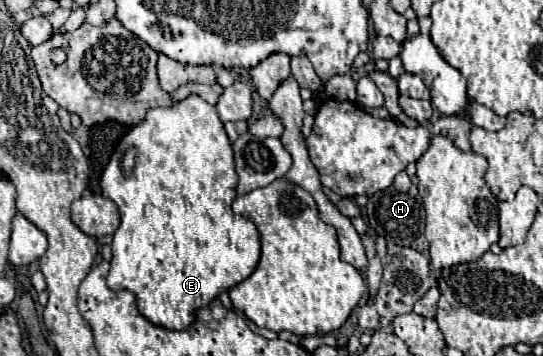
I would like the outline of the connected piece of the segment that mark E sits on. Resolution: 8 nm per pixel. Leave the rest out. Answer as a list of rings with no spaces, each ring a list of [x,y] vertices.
[[[190,94],[188,98],[176,102],[174,106],[166,106],[166,108],[152,108],[148,110],[148,114],[144,116],[144,122],[132,126],[122,140],[118,142],[116,150],[110,156],[108,166],[102,172],[100,178],[100,188],[102,188],[102,196],[110,198],[120,212],[120,226],[114,232],[114,242],[112,242],[112,260],[110,260],[110,272],[108,272],[108,288],[110,290],[130,290],[136,294],[138,298],[138,306],[140,312],[156,326],[162,328],[170,328],[170,330],[184,330],[192,324],[194,320],[194,310],[206,306],[210,300],[214,300],[222,290],[230,290],[230,286],[242,282],[244,278],[248,278],[260,258],[260,236],[256,226],[244,218],[244,216],[232,216],[232,200],[236,198],[236,184],[238,184],[238,174],[234,170],[233,149],[224,124],[218,118],[216,106],[208,104],[206,100],[202,100],[198,94]]]

